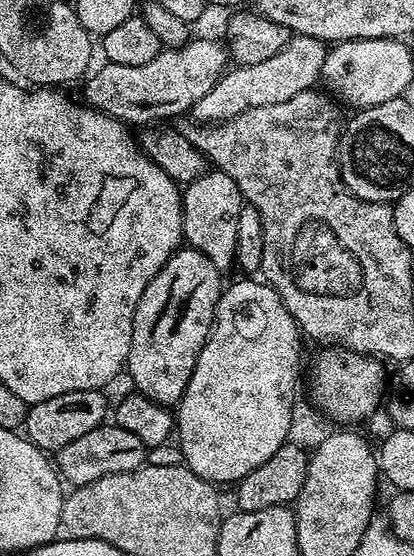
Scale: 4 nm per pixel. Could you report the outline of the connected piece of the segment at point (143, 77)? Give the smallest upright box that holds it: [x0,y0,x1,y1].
[82,37,230,125]

